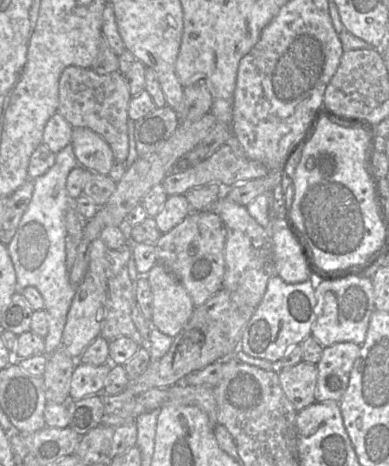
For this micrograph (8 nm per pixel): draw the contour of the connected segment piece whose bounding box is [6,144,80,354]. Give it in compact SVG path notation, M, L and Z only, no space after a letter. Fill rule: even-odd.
M69 144L56 153L54 165L45 174L31 179L34 185L31 201L21 218L15 235L6 245L16 272L17 292L21 292L24 288L31 286L36 288L44 299L44 311L48 317L48 334L44 337L46 354L51 354L55 350L63 348L63 329L69 308L77 291L77 286L70 282L67 267L66 237L68 233L66 228L66 209L71 198L67 192L66 181L69 172L78 166L80 165L72 146Z

